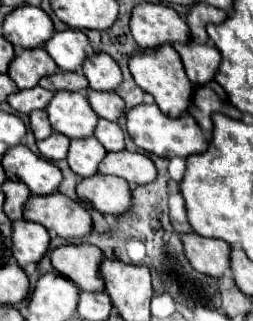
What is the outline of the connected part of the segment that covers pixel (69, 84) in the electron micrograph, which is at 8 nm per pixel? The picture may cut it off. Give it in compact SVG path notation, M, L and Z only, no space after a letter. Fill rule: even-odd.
M58 70L56 74L42 78L40 86L46 88L46 90L52 90L52 92L58 92L58 90L78 92L78 90L88 88L88 80L82 72L62 72L62 70Z

